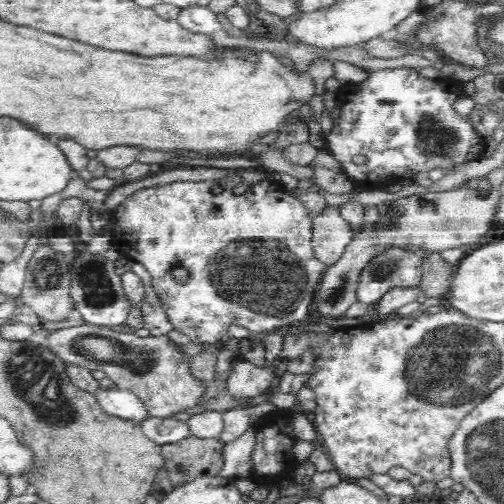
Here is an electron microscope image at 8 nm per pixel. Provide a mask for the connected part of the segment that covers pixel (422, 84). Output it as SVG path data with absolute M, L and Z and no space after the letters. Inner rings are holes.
M402 66L401 68L380 68L374 72L365 71L365 77L354 84L344 83L342 94L336 96L338 102L338 116L333 127L325 134L326 150L334 156L337 162L344 167L344 171L354 182L354 186L372 190L378 189L387 181L395 180L396 174L402 168L418 168L430 170L440 166L445 170L456 165L481 159L484 155L485 141L478 136L474 128L467 123L467 117L458 115L452 108L453 102L459 98L458 86L448 80L438 82L425 78L419 68ZM363 154L367 157L366 163L354 163L354 156Z

